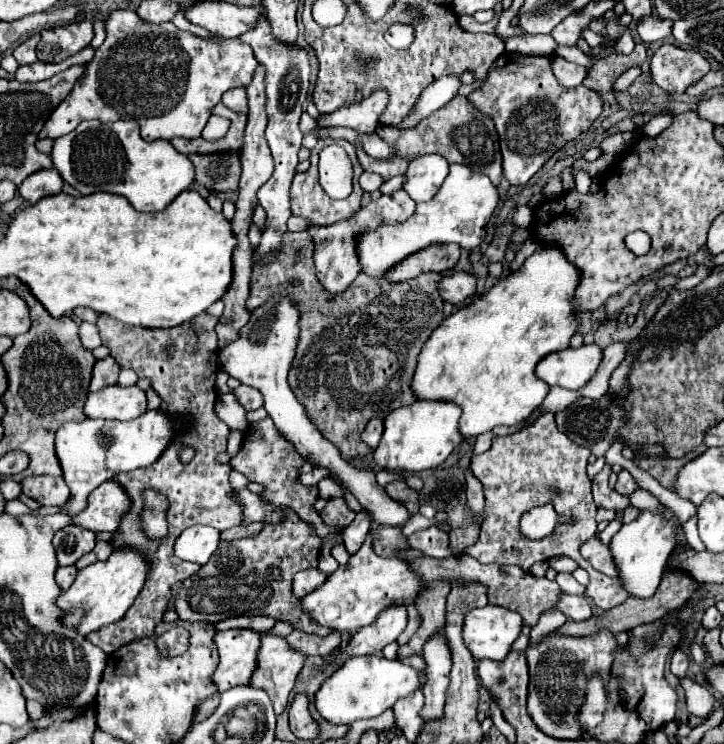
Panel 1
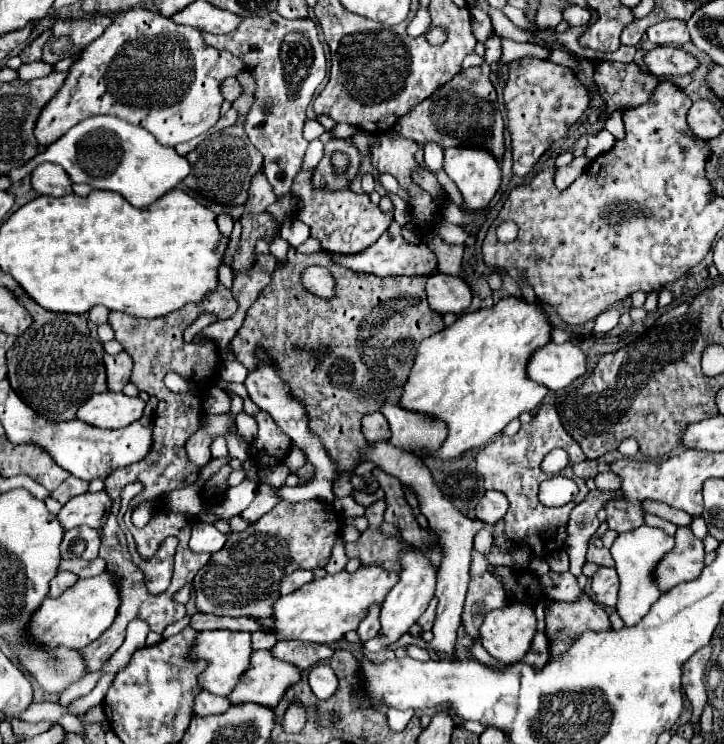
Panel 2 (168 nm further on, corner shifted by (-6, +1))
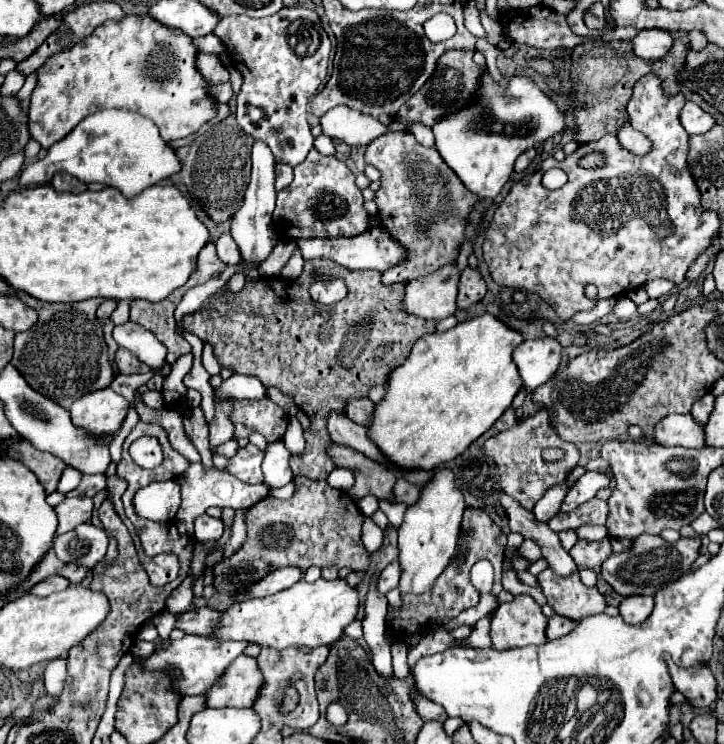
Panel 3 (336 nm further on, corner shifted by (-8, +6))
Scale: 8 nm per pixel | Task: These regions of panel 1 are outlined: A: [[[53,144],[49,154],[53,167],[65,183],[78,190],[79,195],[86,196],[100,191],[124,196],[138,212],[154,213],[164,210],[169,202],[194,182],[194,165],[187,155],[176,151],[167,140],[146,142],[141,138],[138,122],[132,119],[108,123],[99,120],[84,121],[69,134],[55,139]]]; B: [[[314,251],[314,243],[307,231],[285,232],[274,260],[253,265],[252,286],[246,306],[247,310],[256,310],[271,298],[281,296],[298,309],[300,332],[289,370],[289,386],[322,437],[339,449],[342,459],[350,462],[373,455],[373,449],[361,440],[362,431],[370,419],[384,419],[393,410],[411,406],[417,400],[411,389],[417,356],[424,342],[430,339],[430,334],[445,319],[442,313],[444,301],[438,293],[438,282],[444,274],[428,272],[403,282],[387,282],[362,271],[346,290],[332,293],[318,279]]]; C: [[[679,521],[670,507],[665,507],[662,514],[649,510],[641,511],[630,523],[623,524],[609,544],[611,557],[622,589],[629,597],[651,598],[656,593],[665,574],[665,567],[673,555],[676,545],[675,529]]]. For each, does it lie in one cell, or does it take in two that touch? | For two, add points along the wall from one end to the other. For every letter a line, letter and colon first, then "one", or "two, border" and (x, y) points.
A: one
B: one
C: one

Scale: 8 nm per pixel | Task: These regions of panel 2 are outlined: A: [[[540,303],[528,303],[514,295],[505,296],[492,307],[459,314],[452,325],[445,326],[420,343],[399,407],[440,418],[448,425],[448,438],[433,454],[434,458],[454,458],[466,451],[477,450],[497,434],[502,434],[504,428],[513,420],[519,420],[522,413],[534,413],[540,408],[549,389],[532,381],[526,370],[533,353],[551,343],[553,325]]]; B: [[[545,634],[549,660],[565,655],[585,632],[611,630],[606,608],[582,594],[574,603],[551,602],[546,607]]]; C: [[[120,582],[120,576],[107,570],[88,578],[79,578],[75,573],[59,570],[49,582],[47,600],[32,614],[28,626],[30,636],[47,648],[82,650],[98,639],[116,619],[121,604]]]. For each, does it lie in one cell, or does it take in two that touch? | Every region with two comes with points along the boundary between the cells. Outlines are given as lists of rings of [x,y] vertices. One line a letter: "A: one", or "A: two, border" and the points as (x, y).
A: one
B: one
C: two, border (79, 578), (59, 595), (48, 598)

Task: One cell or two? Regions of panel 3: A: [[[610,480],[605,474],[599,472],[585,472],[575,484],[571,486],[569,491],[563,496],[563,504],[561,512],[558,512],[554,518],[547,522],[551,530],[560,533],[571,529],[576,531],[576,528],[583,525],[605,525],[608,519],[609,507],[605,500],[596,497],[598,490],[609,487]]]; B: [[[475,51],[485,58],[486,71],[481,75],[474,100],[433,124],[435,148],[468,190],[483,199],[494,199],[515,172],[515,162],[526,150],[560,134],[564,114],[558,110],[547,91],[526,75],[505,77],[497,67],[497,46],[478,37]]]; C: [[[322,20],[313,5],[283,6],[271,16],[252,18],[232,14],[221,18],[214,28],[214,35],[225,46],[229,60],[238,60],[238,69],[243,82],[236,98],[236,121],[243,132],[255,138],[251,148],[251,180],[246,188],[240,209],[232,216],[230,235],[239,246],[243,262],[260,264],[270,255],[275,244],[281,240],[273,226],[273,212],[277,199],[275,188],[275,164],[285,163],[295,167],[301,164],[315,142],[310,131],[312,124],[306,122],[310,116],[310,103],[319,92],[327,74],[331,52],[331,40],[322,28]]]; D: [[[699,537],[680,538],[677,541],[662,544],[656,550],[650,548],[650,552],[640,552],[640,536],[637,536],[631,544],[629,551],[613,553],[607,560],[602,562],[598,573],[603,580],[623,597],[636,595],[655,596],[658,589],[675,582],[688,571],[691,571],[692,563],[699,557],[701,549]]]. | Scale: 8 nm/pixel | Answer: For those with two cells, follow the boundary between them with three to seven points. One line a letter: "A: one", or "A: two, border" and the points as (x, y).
A: two, border (595, 497), (580, 503), (569, 511), (561, 512)
B: two, border (486, 70), (503, 87), (507, 84), (506, 80), (508, 78)
C: two, border (255, 140), (261, 139), (277, 162)
D: one

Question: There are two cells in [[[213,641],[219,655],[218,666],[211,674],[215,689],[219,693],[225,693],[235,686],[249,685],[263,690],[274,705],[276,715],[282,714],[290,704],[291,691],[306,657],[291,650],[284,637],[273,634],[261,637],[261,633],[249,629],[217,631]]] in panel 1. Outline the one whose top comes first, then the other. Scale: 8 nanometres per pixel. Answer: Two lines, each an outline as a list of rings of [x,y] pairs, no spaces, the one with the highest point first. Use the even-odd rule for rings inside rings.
[[[249,629],[217,631],[214,644],[219,663],[211,681],[219,693],[225,693],[235,686],[248,685],[258,663],[261,633]]]
[[[266,634],[264,637],[261,637],[258,663],[255,666],[254,673],[252,673],[248,685],[254,687],[254,689],[263,690],[274,705],[273,711],[276,715],[280,715],[290,704],[291,691],[300,670],[304,666],[305,660],[305,656],[296,652],[296,650],[291,650],[284,637]]]

